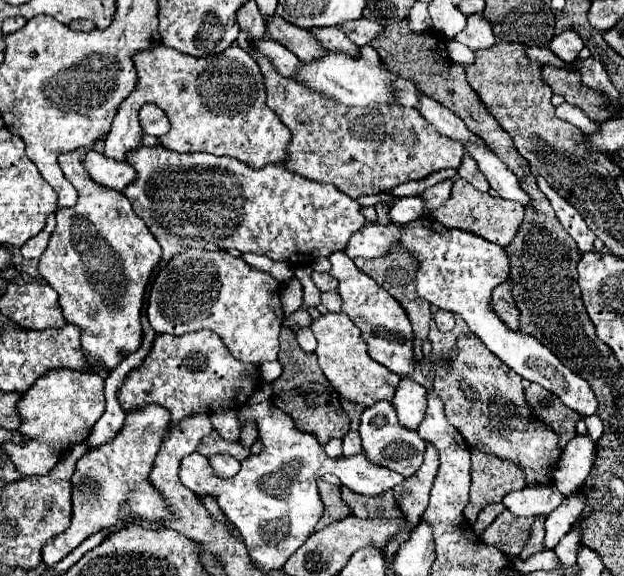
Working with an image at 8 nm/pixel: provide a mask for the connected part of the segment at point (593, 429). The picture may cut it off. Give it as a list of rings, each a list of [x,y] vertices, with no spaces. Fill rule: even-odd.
[[[593,415],[593,417],[585,417],[583,421],[587,425],[587,433],[589,433],[591,441],[597,445],[597,441],[603,437],[603,423],[601,423],[601,419],[597,415]]]

